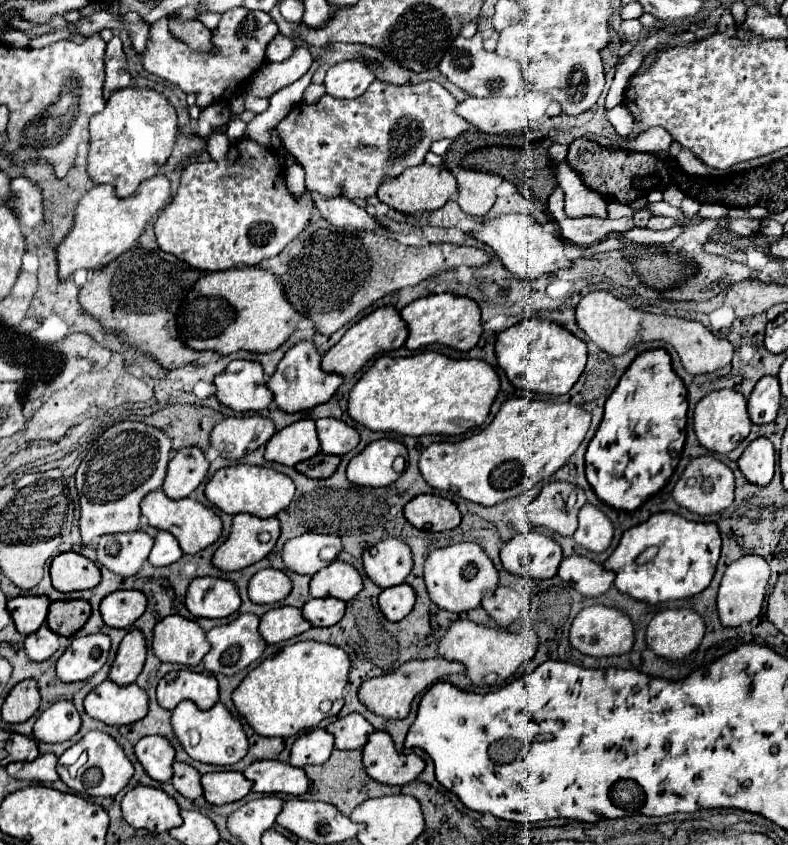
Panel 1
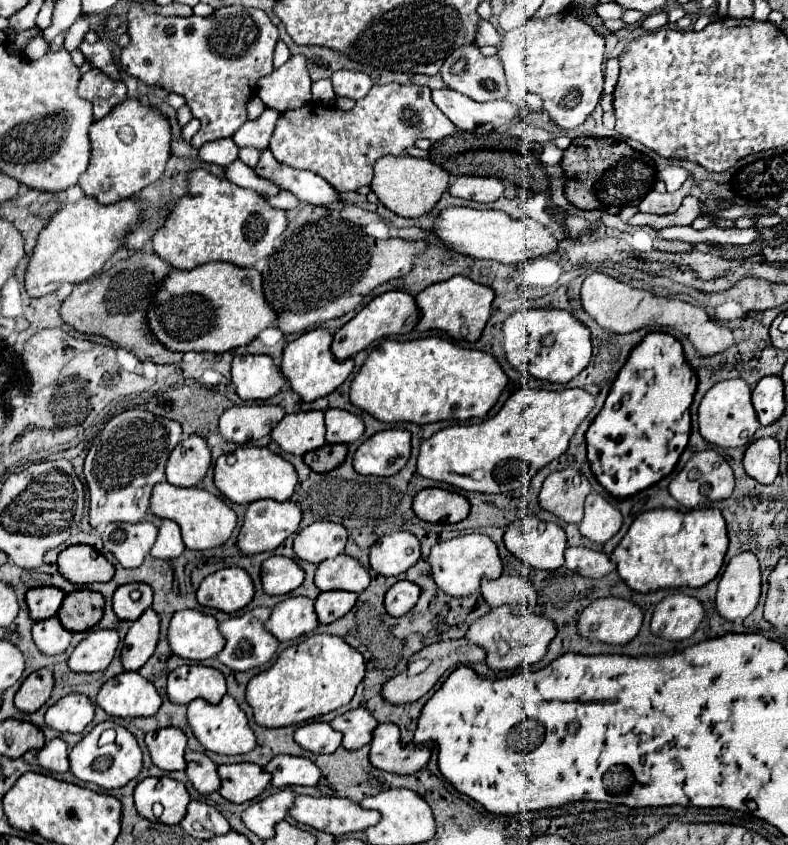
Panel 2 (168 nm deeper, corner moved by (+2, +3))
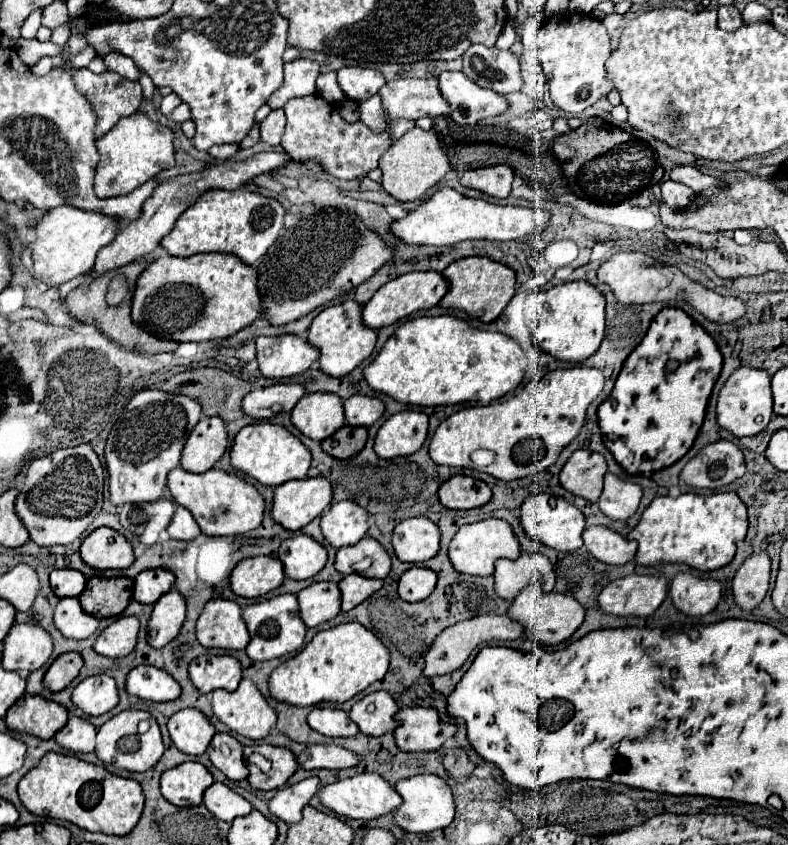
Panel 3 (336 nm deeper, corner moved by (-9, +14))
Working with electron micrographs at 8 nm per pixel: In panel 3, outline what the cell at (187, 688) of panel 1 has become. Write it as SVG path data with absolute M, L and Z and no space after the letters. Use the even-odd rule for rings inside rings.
M199 656L189 664L189 676L203 694L217 688L233 692L241 682L241 664L231 656Z

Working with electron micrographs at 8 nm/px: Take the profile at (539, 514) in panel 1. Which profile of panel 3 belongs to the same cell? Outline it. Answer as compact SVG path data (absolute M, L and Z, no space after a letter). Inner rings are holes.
M577 450L561 470L561 486L575 496L597 502L607 472L605 456L593 450Z

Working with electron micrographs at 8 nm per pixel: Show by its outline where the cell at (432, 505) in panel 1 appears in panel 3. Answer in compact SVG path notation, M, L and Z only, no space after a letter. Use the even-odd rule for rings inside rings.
M455 474L439 488L439 500L453 510L469 510L491 500L491 488L483 480Z

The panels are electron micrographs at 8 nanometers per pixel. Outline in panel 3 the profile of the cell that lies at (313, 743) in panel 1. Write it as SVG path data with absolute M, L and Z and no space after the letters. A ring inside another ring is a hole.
M313 708L309 712L309 726L323 736L355 736L359 730L347 712L337 708Z

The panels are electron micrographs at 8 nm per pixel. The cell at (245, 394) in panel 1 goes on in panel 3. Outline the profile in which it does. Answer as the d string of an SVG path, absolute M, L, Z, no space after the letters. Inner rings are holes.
M297 334L257 338L257 362L265 378L279 380L303 374L317 358L319 350Z

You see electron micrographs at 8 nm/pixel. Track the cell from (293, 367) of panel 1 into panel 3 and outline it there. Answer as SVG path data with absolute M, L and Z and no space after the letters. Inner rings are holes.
M353 298L329 306L325 308L311 324L309 328L309 342L321 350L321 370L329 376L341 378L347 376L353 368L357 368L365 358L371 356L371 352L375 350L375 342L377 342L377 332L373 328L367 328L361 320L361 304Z

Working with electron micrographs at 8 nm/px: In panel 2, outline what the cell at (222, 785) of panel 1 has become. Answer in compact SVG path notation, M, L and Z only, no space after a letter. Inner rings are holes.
M236 763L236 765L220 765L220 795L232 803L246 803L260 795L268 783L270 773L262 771L256 763Z

